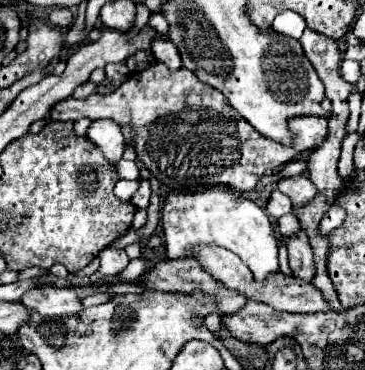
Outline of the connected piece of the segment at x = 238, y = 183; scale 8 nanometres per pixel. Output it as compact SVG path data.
M153 63L147 69L137 71L111 95L95 93L83 101L69 97L57 103L49 115L53 121L77 121L81 117L89 117L91 121L113 119L119 125L129 125L131 129L135 129L133 133L135 133L139 159L145 163L149 173L159 179L163 187L169 187L169 191L195 191L197 187L203 189L203 187L213 187L213 185L225 185L231 189L251 191L261 179L261 175L293 161L297 155L305 151L315 149L327 137L327 119L303 115L303 117L289 119L289 131L293 137L291 145L281 145L273 139L267 139L259 135L259 131L255 131L243 117L239 119L239 113L227 103L227 99L223 99L221 91L215 91L213 87L201 83L193 71L187 71L185 67L171 71L165 63Z

